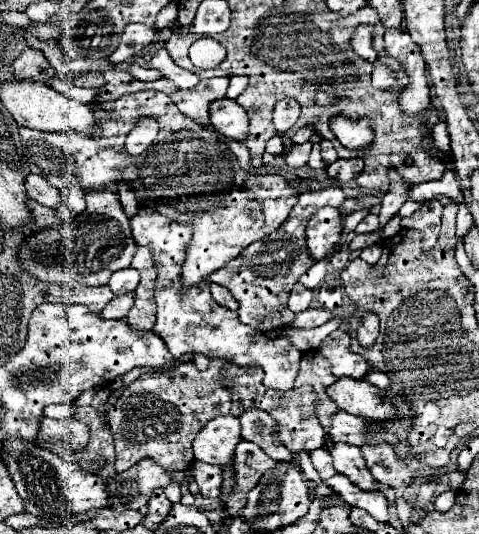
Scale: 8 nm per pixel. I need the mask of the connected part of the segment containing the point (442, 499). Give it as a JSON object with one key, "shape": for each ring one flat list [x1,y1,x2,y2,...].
{"shape":[[446,490,442,494,438,494,434,498,434,508,438,512,446,512,452,504,454,504,454,498,456,498,456,492,454,490]]}

